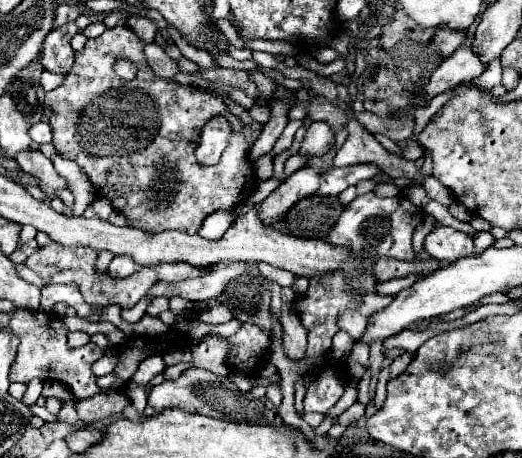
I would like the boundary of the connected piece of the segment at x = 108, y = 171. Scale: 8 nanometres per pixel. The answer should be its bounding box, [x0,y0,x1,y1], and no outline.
[44,25,256,235]

